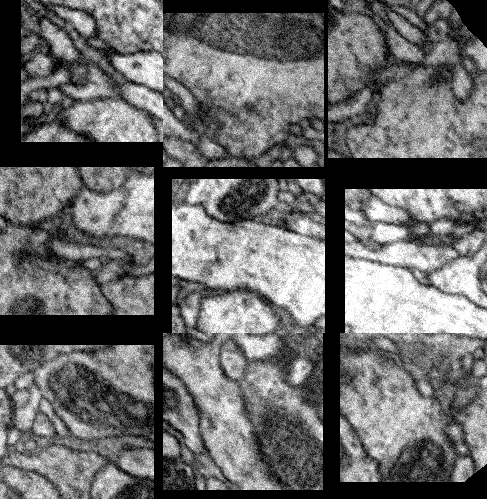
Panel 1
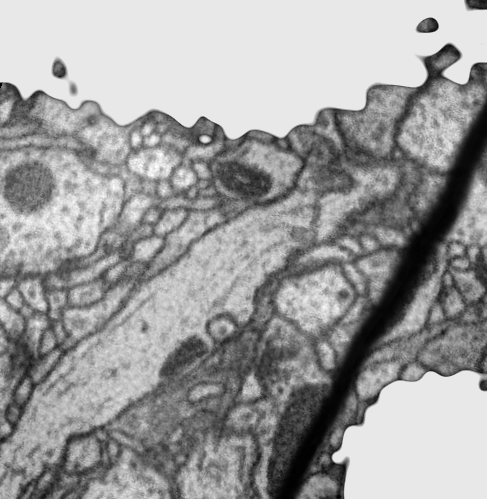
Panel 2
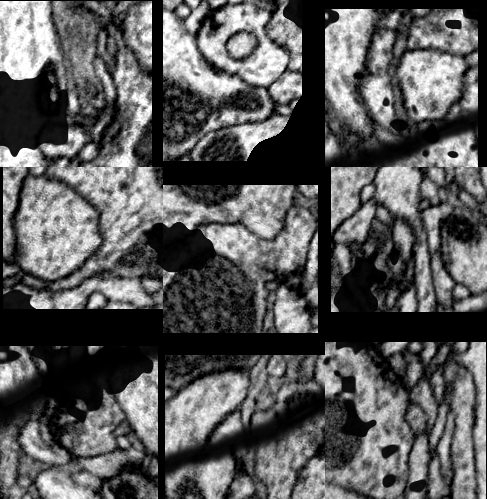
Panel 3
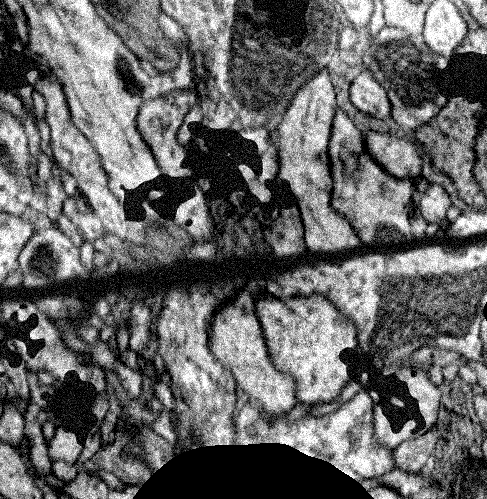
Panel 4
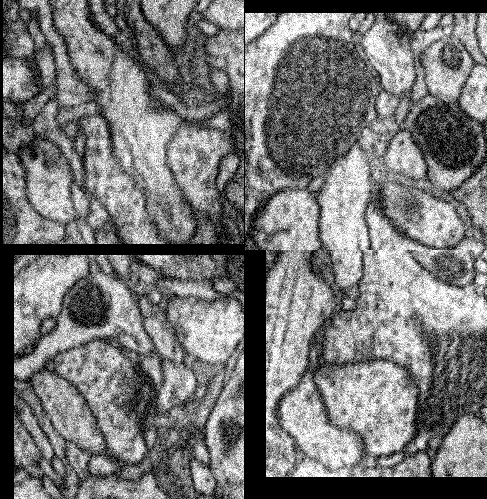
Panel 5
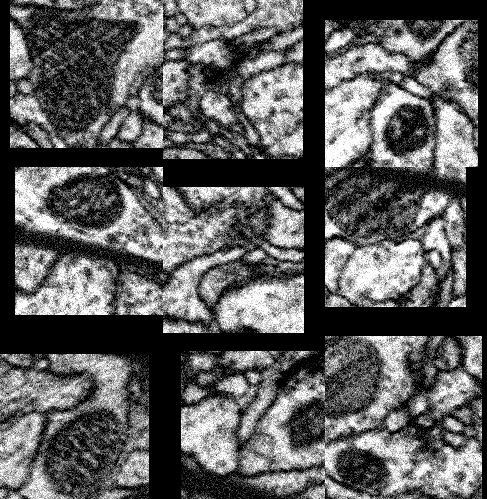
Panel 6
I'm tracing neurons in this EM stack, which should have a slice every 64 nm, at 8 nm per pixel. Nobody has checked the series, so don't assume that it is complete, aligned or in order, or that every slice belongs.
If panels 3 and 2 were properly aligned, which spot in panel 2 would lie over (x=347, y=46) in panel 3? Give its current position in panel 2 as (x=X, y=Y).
(x=241, y=261)

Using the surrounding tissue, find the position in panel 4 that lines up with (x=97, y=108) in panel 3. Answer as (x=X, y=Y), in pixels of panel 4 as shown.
(x=179, y=67)

